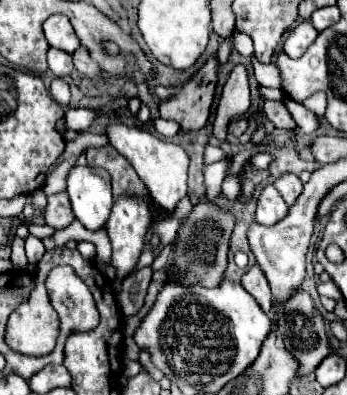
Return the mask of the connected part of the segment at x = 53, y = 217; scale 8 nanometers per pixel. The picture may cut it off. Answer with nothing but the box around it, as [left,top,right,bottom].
[44,192,74,230]

